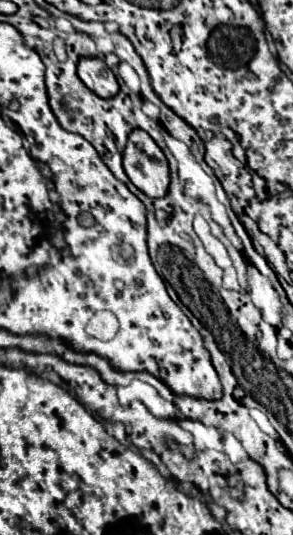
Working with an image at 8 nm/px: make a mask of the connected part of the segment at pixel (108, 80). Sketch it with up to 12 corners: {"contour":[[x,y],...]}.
{"contour":[[82,58],[78,76],[100,98],[120,90],[100,58]]}

